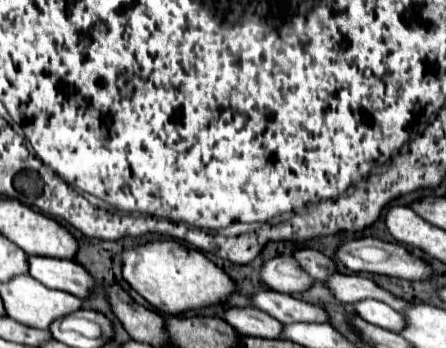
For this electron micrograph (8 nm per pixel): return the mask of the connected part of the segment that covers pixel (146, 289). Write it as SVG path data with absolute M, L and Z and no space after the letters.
M150 240L122 250L122 276L156 310L176 316L186 310L222 304L234 290L232 280L202 252L176 240Z

